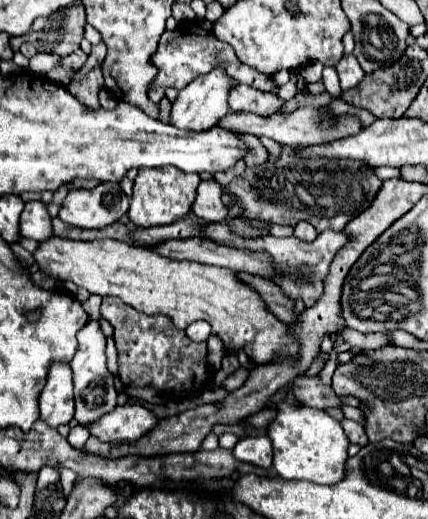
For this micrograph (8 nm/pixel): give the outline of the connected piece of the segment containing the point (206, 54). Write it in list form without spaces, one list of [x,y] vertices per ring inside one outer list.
[[[190,22],[190,24],[182,24],[176,26],[174,30],[166,30],[160,38],[158,50],[152,56],[152,64],[158,68],[156,78],[150,82],[150,88],[176,88],[182,90],[184,86],[188,86],[196,76],[210,72],[210,68],[224,64],[226,72],[236,80],[236,84],[248,84],[252,88],[258,90],[266,90],[266,92],[276,92],[274,84],[270,82],[268,76],[258,74],[254,68],[242,64],[238,60],[238,56],[234,54],[234,48],[226,42],[220,42],[214,32],[206,32],[200,28],[198,22]]]

